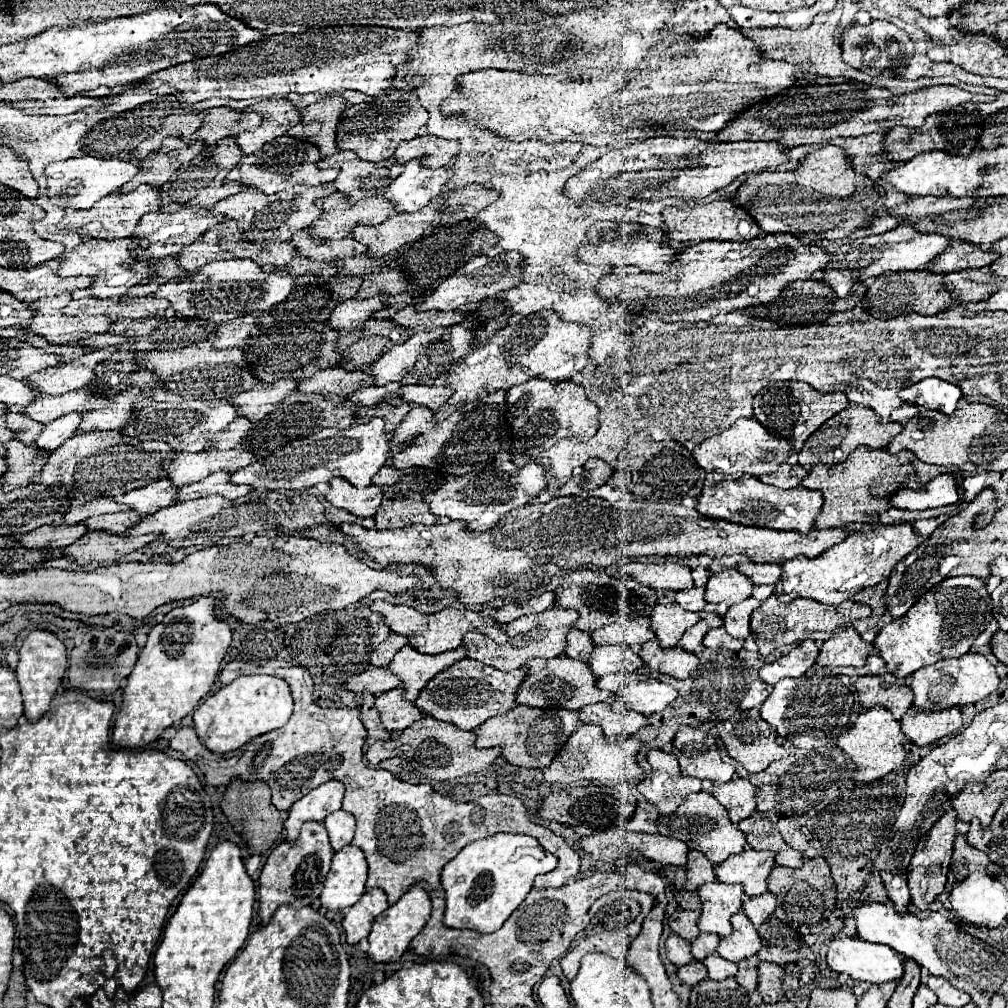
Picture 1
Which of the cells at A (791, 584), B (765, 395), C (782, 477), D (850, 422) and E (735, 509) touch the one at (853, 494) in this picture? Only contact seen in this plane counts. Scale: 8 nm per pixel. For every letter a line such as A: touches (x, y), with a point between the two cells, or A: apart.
A: touches (879, 523)
B: apart
C: touches (804, 478)
D: touches (847, 456)
E: touches (821, 498)

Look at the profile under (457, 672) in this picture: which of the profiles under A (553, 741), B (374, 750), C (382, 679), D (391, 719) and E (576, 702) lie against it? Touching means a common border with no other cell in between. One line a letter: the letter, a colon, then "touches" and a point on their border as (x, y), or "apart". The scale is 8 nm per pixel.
A: touches (493, 716)
B: touches (447, 722)
C: apart
D: touches (418, 708)
E: touches (519, 685)

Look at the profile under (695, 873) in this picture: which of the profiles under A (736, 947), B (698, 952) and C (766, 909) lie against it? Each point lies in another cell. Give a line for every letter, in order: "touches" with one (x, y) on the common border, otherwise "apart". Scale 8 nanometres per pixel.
A: apart
B: apart
C: apart

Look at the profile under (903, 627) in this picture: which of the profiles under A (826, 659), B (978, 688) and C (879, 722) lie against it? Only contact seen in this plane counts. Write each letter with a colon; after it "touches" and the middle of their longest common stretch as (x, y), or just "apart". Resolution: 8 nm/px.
A: touches (875, 648)
B: touches (940, 660)
C: apart

